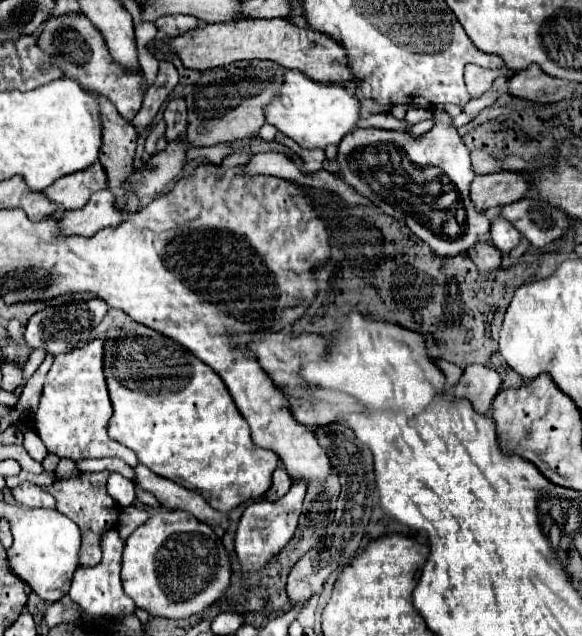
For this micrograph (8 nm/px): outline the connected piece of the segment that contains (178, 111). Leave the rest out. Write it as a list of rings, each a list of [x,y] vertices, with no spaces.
[[[170,100],[164,110],[166,140],[178,140],[186,134],[186,104],[184,100]]]

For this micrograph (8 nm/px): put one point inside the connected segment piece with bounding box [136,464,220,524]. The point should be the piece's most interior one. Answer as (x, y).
(171, 496)

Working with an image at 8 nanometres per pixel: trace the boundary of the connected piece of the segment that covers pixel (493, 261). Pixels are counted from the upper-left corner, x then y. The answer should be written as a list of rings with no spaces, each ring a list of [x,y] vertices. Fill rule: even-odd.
[[[476,242],[470,250],[468,250],[468,256],[470,260],[482,270],[494,270],[498,268],[500,260],[502,260],[502,254],[496,250],[494,244],[488,244],[488,242]]]

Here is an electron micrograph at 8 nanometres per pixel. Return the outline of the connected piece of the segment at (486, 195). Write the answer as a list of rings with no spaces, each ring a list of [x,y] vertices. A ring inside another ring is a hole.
[[[494,172],[476,176],[470,184],[470,200],[478,212],[520,200],[528,192],[528,180],[516,172]]]

